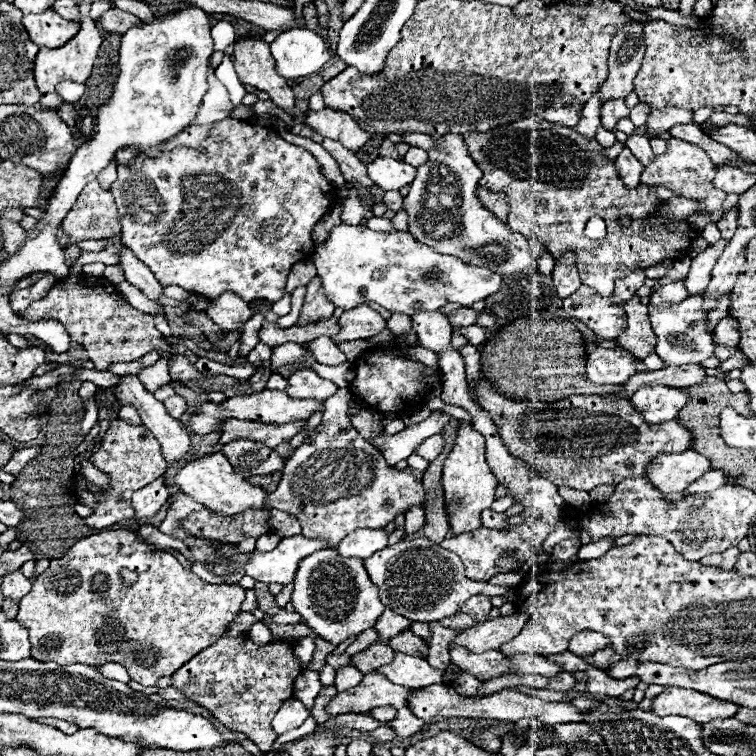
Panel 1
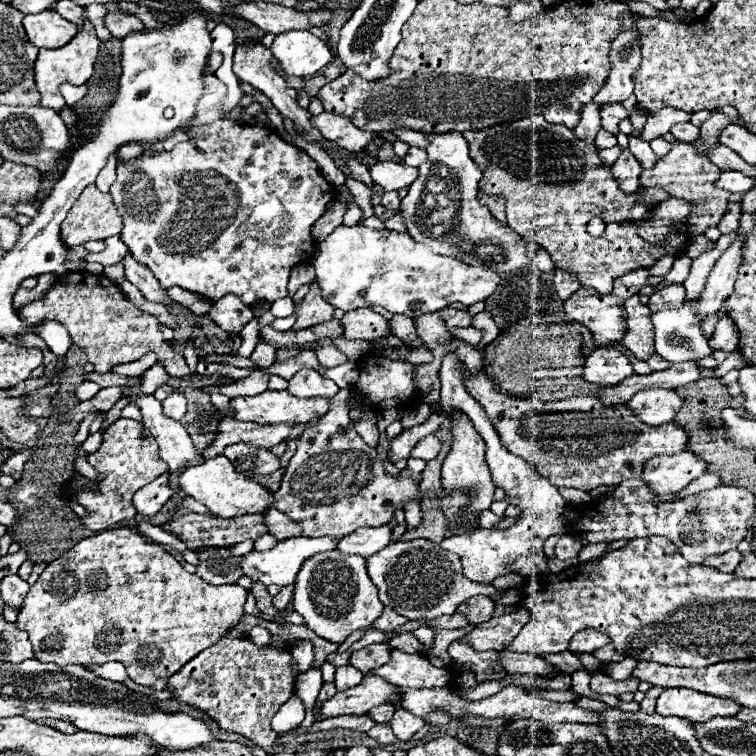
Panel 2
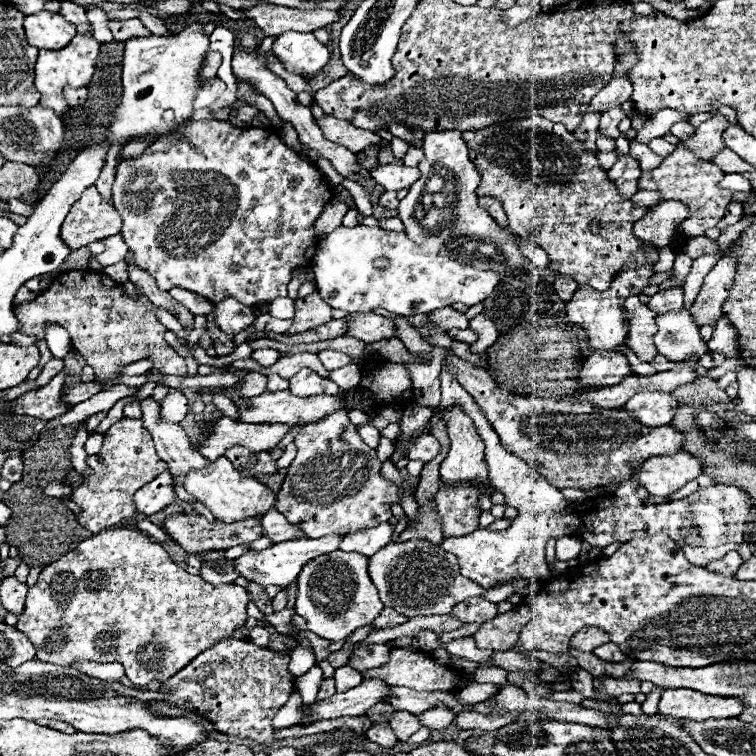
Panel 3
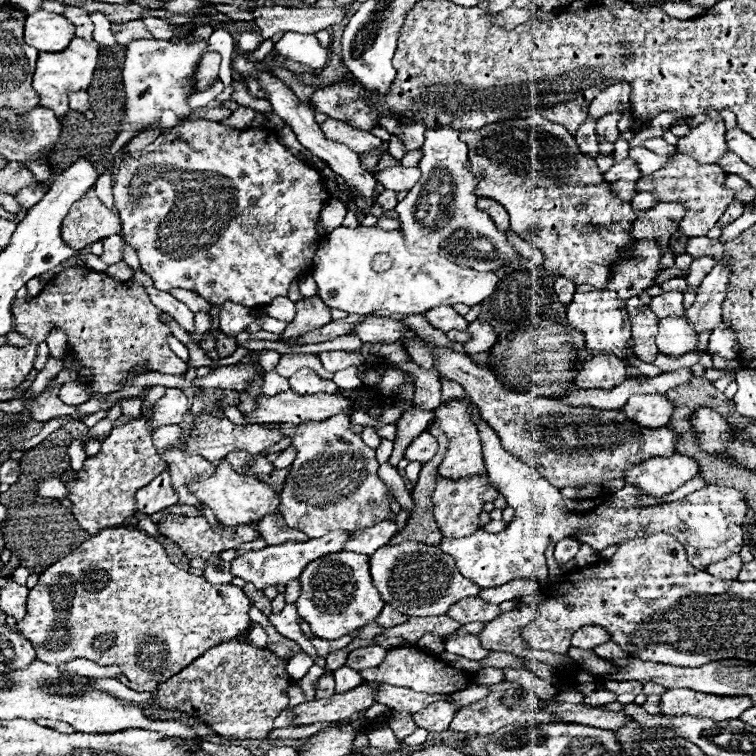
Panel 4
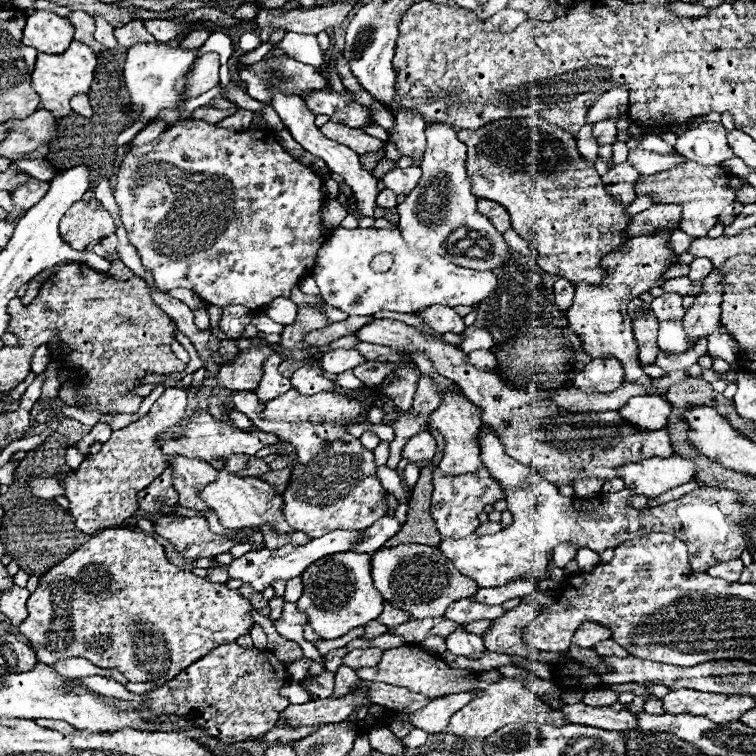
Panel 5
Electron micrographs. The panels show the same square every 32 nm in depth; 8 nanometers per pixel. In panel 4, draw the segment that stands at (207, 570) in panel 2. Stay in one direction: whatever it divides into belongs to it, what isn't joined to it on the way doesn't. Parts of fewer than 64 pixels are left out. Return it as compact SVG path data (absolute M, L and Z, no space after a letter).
M210 556L208 566L204 568L204 578L212 584L228 584L234 578L230 574L230 562L222 562L218 556Z

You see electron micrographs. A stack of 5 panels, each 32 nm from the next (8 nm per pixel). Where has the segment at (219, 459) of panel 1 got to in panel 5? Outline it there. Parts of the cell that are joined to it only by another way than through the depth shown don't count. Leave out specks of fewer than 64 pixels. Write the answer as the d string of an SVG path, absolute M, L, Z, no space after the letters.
M226 468L220 470L218 480L208 484L202 492L200 492L202 500L216 512L220 524L224 528L230 530L238 530L238 528L250 528L250 530L260 530L260 526L270 524L274 528L276 534L288 534L288 532L296 532L294 528L290 528L284 520L284 512L282 512L282 494L278 494L270 484L258 480L258 478L238 478L226 472Z

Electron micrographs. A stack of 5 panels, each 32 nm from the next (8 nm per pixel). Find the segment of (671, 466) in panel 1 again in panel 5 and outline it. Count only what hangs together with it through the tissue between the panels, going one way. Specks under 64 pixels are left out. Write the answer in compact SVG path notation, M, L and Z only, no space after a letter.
M678 454L670 458L648 458L618 468L618 478L622 478L624 486L646 498L654 498L670 488L686 484L692 476L694 464Z

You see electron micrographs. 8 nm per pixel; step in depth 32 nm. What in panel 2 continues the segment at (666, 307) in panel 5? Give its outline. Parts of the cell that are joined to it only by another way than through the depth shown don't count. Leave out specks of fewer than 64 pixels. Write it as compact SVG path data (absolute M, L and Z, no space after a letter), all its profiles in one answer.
M670 284L662 290L658 290L656 294L650 296L650 304L652 306L668 306L668 308L676 308L678 304L682 304L686 292L682 284Z

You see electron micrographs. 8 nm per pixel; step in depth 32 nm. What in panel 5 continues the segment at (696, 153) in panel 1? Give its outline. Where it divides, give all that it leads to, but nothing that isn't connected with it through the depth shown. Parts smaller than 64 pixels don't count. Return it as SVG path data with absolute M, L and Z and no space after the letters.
M686 160L684 164L658 172L654 176L640 176L636 180L636 194L648 194L652 198L652 206L674 204L682 208L682 232L690 236L706 236L708 230L718 222L720 212L732 204L734 190L728 184L728 174L720 166L702 166Z

